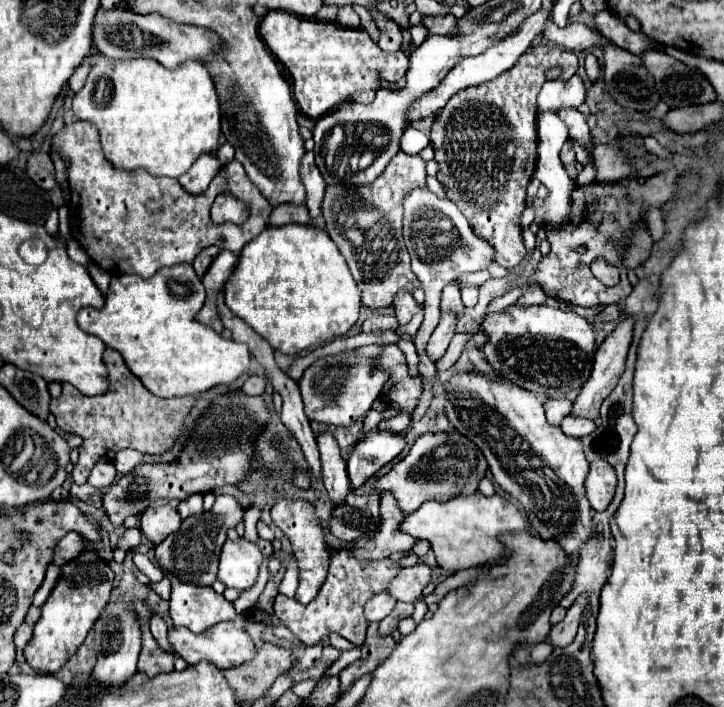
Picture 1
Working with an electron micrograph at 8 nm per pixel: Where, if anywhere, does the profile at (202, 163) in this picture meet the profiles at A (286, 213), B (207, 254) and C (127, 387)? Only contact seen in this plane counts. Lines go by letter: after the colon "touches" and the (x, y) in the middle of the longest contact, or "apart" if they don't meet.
A: apart
B: apart
C: apart

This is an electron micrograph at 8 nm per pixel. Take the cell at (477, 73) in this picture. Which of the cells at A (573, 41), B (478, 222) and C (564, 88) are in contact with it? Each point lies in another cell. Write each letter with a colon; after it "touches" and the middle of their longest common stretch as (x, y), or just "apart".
A: touches (543, 23)
B: touches (483, 82)
C: apart

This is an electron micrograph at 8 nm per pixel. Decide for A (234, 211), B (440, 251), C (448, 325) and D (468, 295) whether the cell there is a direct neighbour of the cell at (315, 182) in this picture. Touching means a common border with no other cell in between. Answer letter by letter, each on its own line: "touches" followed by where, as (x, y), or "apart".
A: apart
B: apart
C: apart
D: apart

